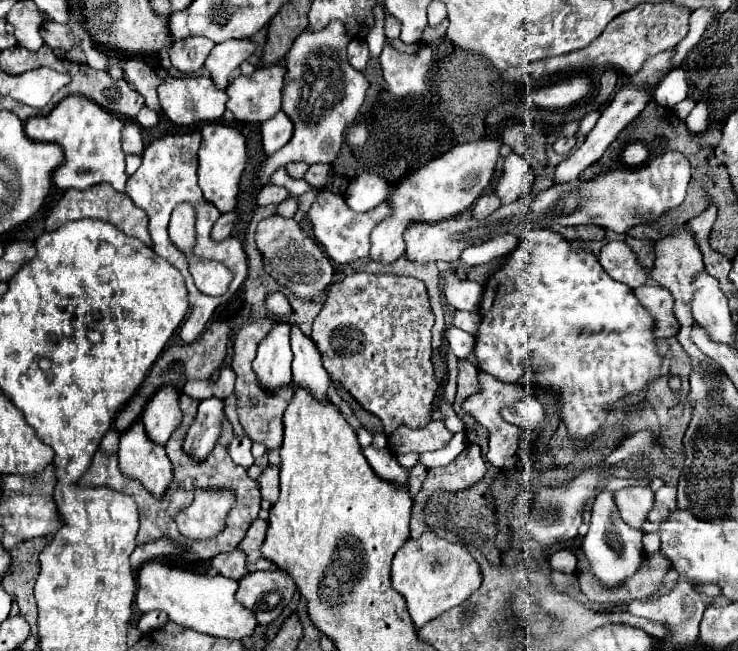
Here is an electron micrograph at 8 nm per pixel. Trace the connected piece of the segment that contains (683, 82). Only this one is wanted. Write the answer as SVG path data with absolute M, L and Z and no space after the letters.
M676 67L662 79L658 89L654 91L654 101L672 109L676 103L688 97L688 91L690 91L690 83L686 71L682 67Z

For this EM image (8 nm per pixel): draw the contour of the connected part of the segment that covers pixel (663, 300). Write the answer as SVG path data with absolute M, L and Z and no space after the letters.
M642 285L634 289L634 295L646 307L646 311L654 317L654 335L656 339L674 337L680 329L678 319L674 317L674 299L672 295L658 285Z

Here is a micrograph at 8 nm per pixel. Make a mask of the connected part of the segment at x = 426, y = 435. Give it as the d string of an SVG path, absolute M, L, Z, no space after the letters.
M432 421L422 429L412 427L396 427L388 435L388 447L400 455L400 453L424 453L424 451L438 451L446 447L452 439L452 433L444 427L442 421Z

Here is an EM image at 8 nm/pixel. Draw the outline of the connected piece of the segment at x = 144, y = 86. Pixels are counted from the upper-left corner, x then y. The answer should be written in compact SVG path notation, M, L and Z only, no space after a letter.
M126 59L122 65L122 71L124 71L124 77L136 87L136 91L146 99L148 107L152 107L156 113L162 113L158 105L158 95L156 95L156 87L160 85L160 81L154 75L154 71L140 59Z

